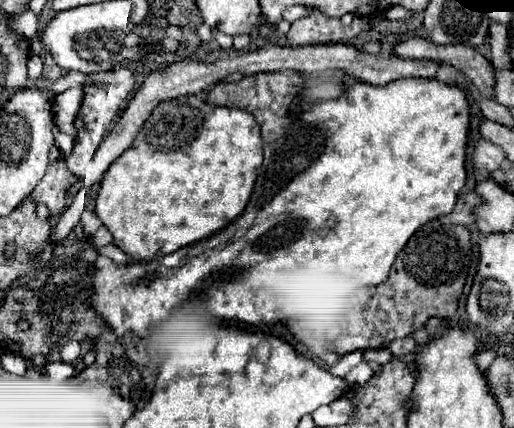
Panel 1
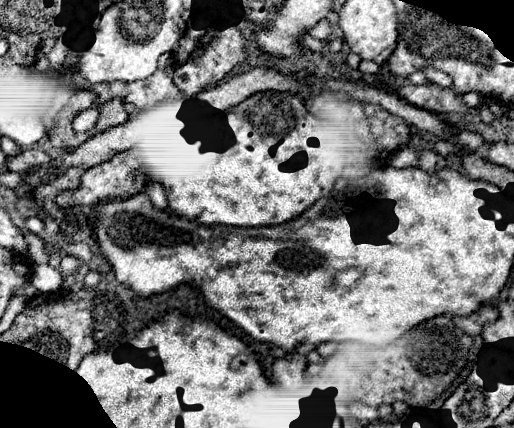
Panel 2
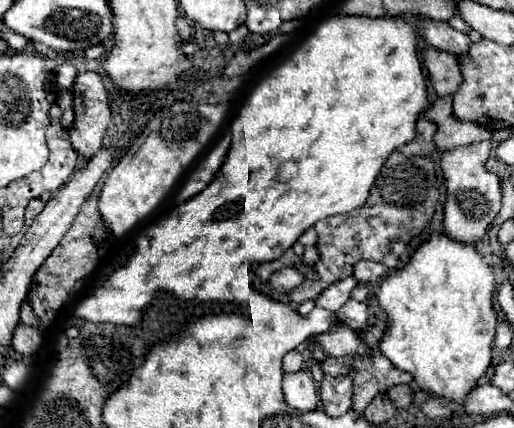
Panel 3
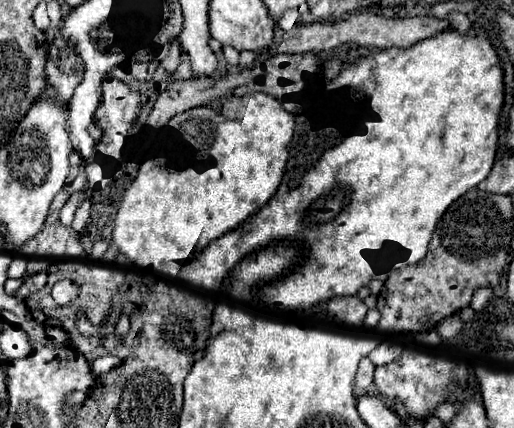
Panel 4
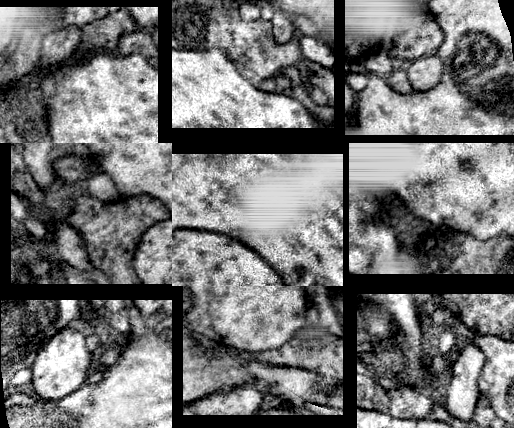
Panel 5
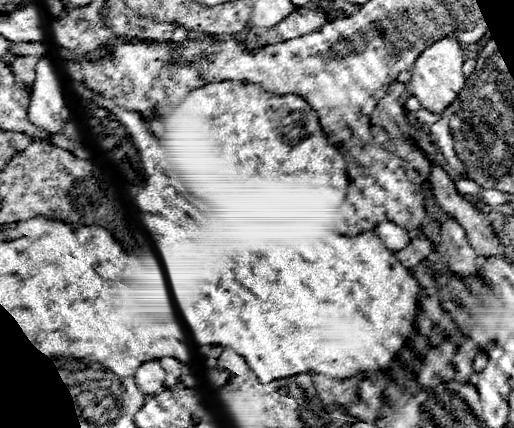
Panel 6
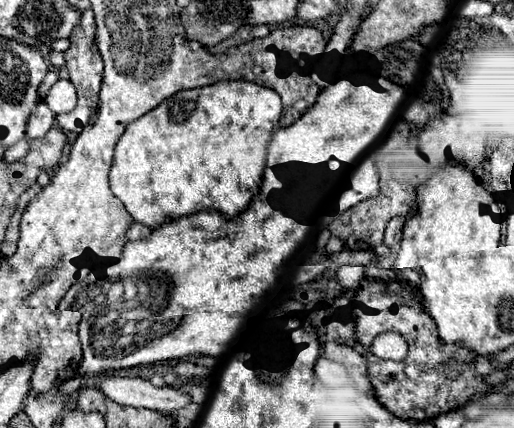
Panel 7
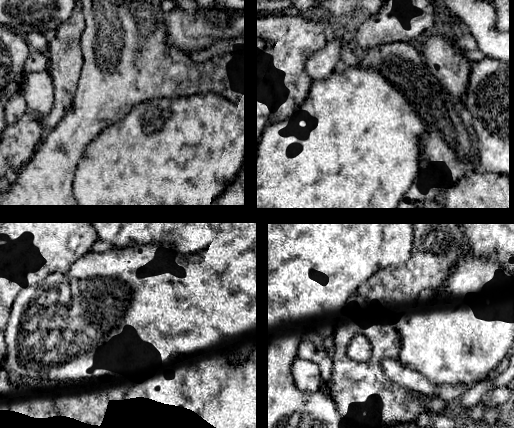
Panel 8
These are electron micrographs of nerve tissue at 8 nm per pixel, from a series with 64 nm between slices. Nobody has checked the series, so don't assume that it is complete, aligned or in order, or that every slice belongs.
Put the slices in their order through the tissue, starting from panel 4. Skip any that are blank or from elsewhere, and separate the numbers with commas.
4, 1, 2, 3, 5, 6, 8, 7

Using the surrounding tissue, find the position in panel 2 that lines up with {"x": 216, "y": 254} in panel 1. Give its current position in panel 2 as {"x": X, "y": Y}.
{"x": 245, "y": 247}

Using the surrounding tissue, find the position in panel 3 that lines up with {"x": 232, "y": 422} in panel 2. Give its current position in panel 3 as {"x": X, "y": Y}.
{"x": 275, "y": 353}

